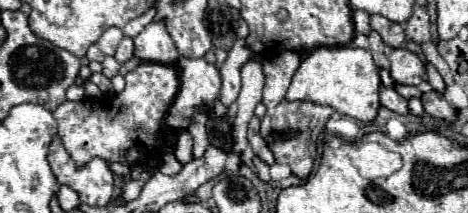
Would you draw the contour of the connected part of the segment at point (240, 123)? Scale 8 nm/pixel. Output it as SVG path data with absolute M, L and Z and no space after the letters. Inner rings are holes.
M250 59L242 67L242 89L238 95L238 105L236 105L236 115L232 121L232 155L242 155L244 149L248 147L246 139L246 127L250 117L254 115L254 107L262 101L262 87L264 87L264 73L260 61Z

